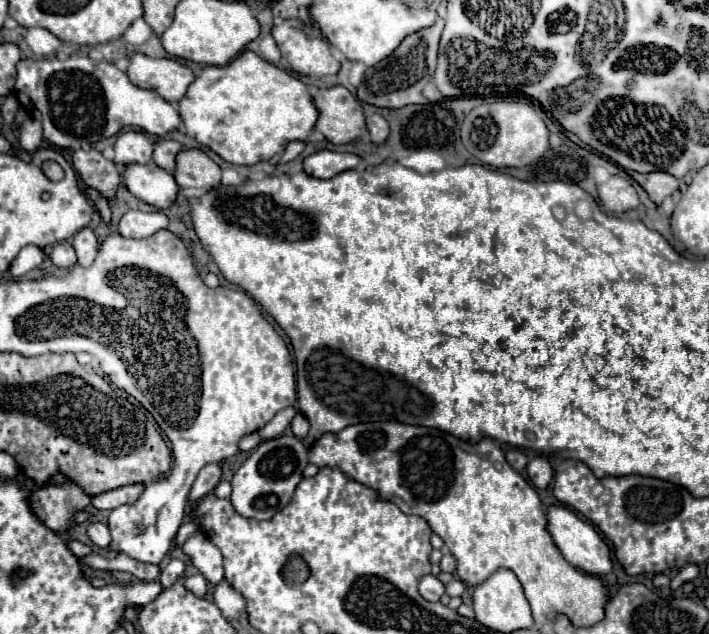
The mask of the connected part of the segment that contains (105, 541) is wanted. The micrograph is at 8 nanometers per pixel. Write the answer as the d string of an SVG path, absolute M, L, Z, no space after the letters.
M90 524L88 526L88 536L98 548L108 548L110 546L110 532L104 524Z

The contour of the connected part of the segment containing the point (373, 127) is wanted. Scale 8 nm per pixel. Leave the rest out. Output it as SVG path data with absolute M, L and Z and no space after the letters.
M378 114L368 116L366 122L368 122L368 130L370 130L372 142L374 142L374 144L384 144L384 142L388 140L388 136L390 136L390 126L388 126L388 122L386 122L382 116L378 116Z

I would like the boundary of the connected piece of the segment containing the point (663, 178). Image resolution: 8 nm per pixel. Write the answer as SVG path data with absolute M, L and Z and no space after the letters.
M628 172L650 196L652 202L662 204L664 198L668 198L674 190L678 190L678 180L670 176L668 172L650 172L650 174L638 174L638 172Z

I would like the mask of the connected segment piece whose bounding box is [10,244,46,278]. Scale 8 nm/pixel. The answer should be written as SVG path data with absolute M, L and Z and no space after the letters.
M30 244L30 246L24 246L24 248L20 250L20 254L16 256L16 260L12 262L10 274L12 274L14 278L20 278L20 276L28 274L30 270L38 268L38 266L44 262L44 258L46 258L46 254L44 254L42 248L36 248L36 246L32 246L32 244Z

